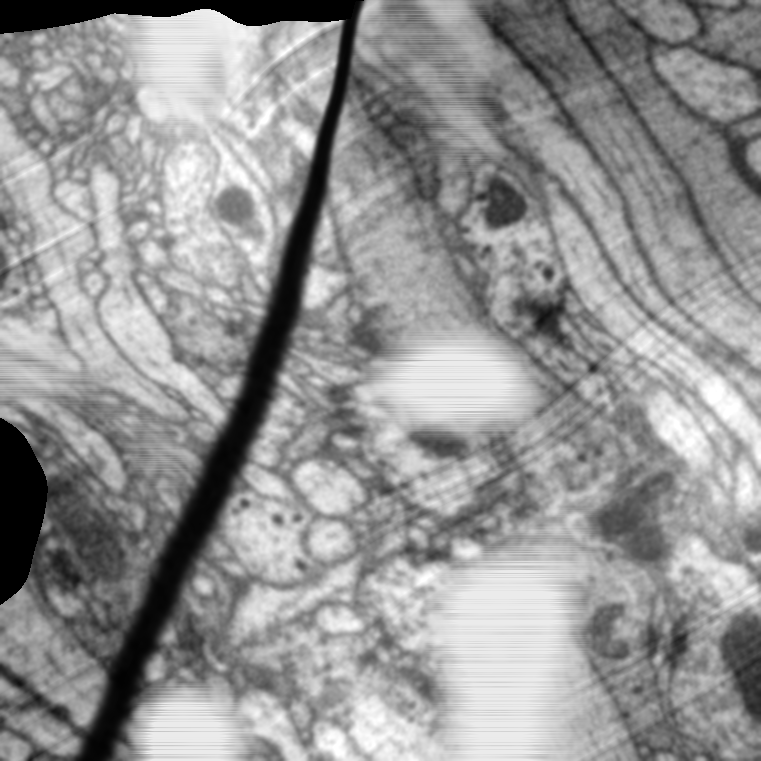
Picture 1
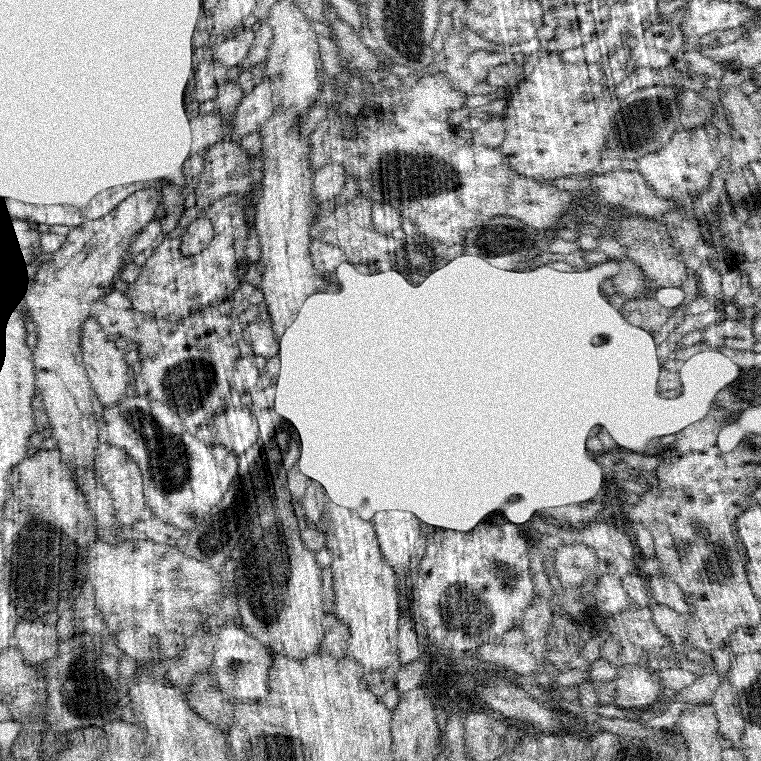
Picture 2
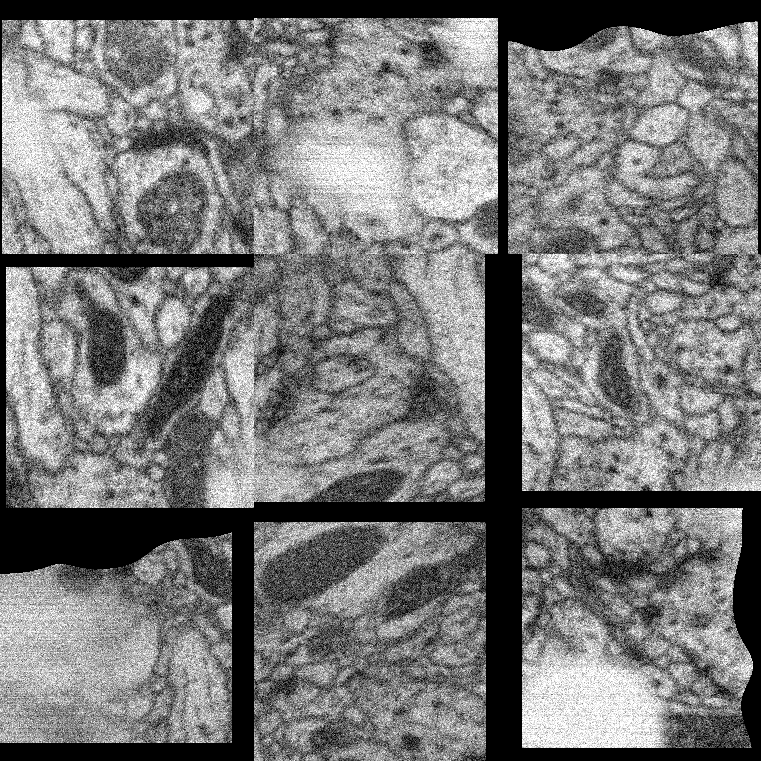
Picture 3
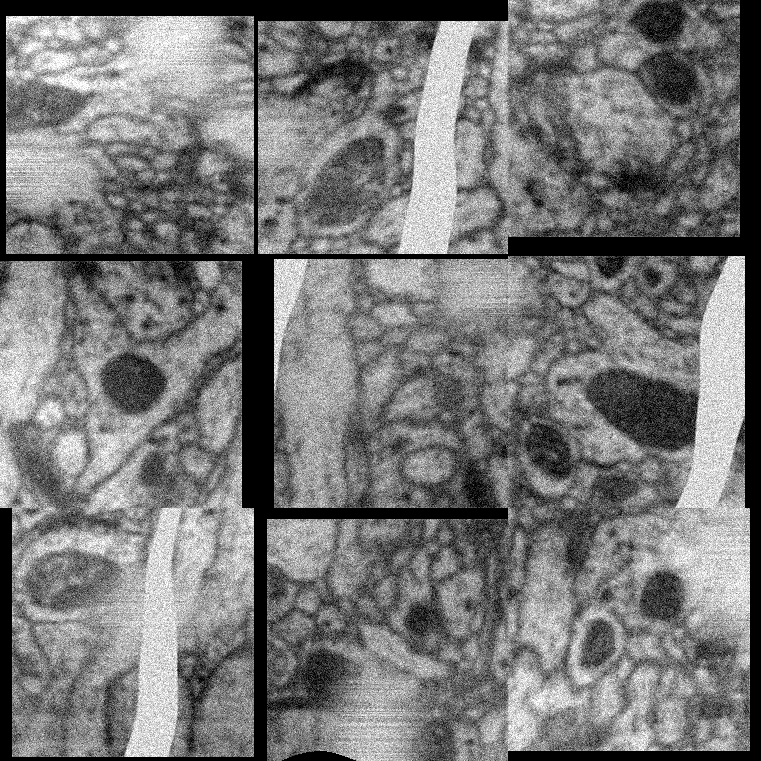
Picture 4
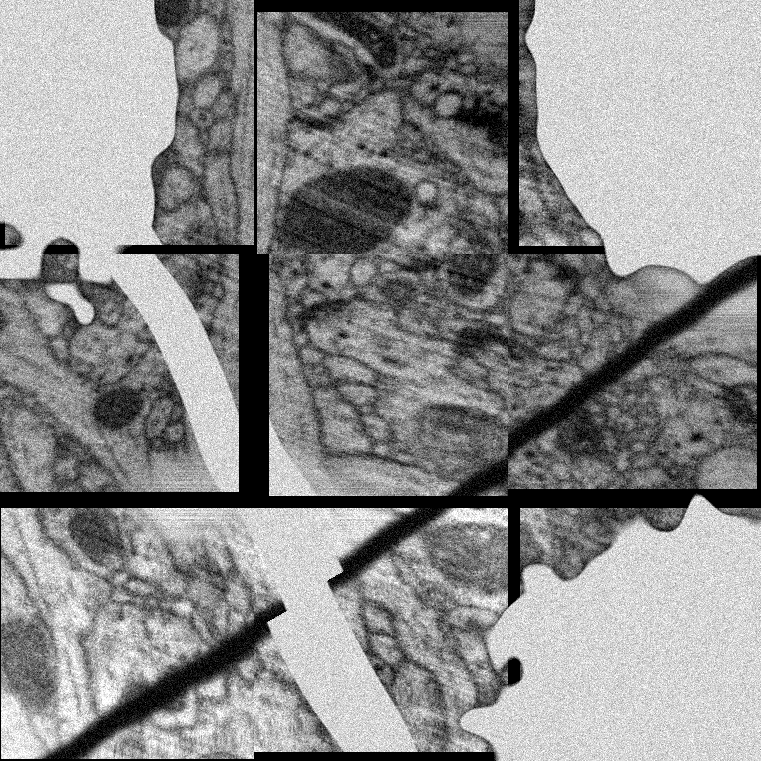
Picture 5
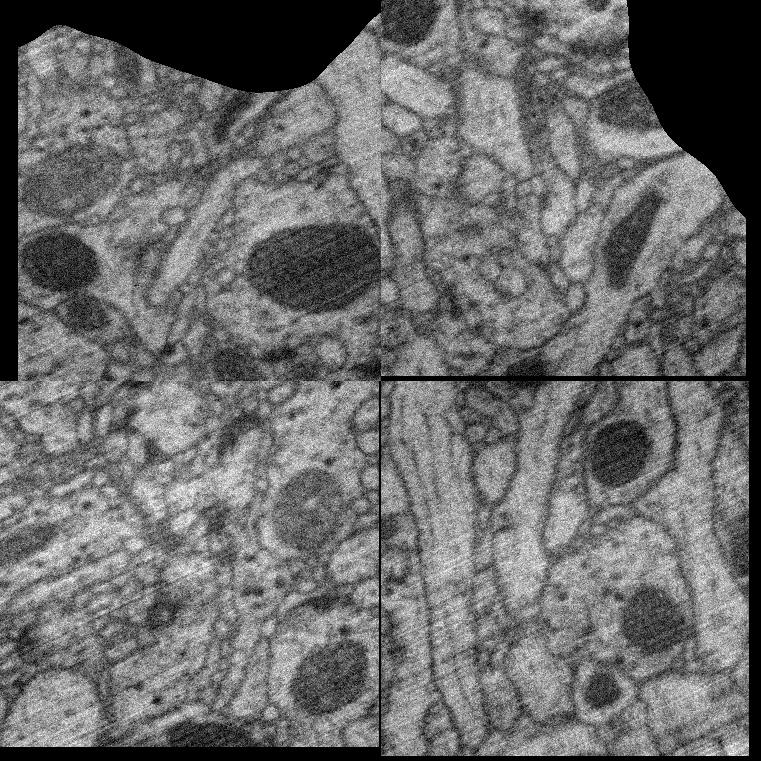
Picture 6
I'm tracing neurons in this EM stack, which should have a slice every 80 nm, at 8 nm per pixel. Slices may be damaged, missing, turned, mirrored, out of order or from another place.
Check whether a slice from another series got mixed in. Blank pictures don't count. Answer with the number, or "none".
1

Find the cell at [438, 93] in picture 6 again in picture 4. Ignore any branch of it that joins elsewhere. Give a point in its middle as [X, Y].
[393, 266]

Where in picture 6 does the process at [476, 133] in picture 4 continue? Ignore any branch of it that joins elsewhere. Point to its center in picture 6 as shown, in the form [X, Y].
[391, 498]

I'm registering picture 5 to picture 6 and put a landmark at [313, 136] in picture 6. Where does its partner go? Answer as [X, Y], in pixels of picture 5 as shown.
[304, 85]

